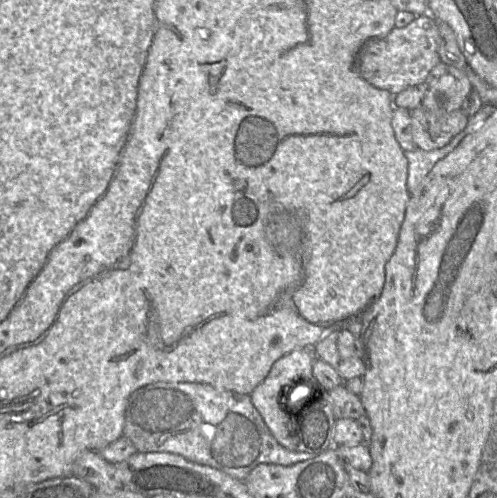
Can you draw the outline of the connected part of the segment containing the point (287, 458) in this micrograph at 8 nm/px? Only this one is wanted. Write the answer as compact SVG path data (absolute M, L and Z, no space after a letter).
M156 382L135 390L127 401L123 435L138 452L168 452L185 459L225 472L234 479L244 481L259 464L290 466L310 460L317 454L293 452L280 445L271 434L250 395L219 390L201 383Z

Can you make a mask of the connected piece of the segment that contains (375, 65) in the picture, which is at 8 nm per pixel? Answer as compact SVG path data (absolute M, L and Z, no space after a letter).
M430 13L417 16L407 26L394 27L385 37L369 43L360 56L358 71L371 85L389 91L393 96L425 83L431 70L440 62L438 35L438 27Z

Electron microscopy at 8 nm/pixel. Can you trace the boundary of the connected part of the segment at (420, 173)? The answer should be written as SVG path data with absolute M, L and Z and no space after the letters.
M461 132L444 147L432 151L424 151L419 148L414 151L404 151L408 160L407 189L410 195L415 193L436 163L451 153L463 141L464 138L460 137Z

